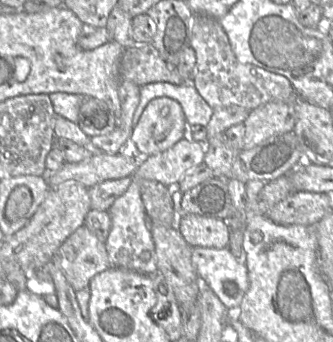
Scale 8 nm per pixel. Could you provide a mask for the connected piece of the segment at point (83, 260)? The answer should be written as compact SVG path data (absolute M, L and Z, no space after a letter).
M84 225L76 229L63 242L53 257L58 259L59 267L75 291L89 289L90 281L96 274L112 267L105 242L96 237Z

